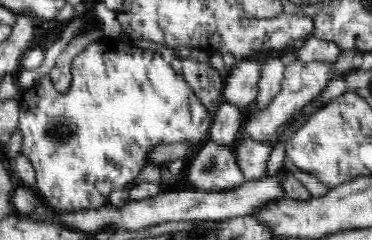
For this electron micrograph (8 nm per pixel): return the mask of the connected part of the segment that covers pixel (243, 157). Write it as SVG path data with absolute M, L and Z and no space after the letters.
M278 133L272 138L259 143L254 139L245 137L243 141L238 140L233 148L237 163L245 176L245 181L259 179L266 174L269 152L277 143Z

